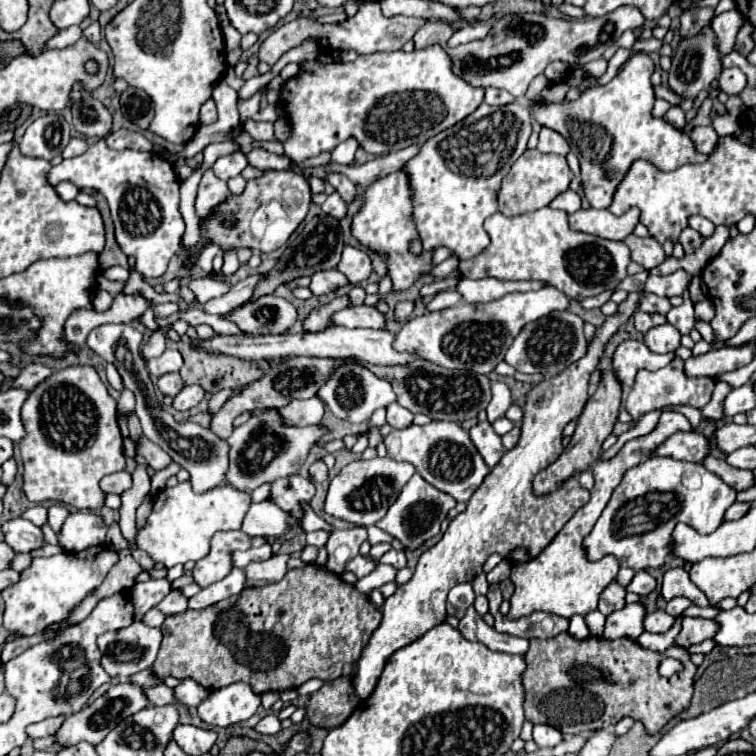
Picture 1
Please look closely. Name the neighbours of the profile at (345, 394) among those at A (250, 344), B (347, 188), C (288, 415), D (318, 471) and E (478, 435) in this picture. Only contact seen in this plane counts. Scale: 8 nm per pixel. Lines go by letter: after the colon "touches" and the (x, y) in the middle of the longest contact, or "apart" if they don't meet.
A: touches (352, 359)
B: apart
C: touches (321, 400)
D: apart
E: apart

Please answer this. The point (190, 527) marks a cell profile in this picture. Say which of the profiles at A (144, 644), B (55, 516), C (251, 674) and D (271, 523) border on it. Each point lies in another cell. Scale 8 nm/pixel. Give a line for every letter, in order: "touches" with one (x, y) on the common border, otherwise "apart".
A: apart
B: apart
C: apart
D: touches (244, 515)

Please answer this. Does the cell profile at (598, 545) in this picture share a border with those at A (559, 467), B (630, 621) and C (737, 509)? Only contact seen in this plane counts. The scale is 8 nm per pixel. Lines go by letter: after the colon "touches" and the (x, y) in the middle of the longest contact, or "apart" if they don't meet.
A: apart
B: apart
C: touches (726, 510)

